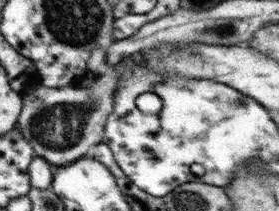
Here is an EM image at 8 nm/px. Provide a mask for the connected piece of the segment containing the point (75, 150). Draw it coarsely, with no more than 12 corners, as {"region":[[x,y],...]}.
{"region":[[102,47],[93,82],[22,95],[20,131],[53,167],[104,138],[120,79]]}

